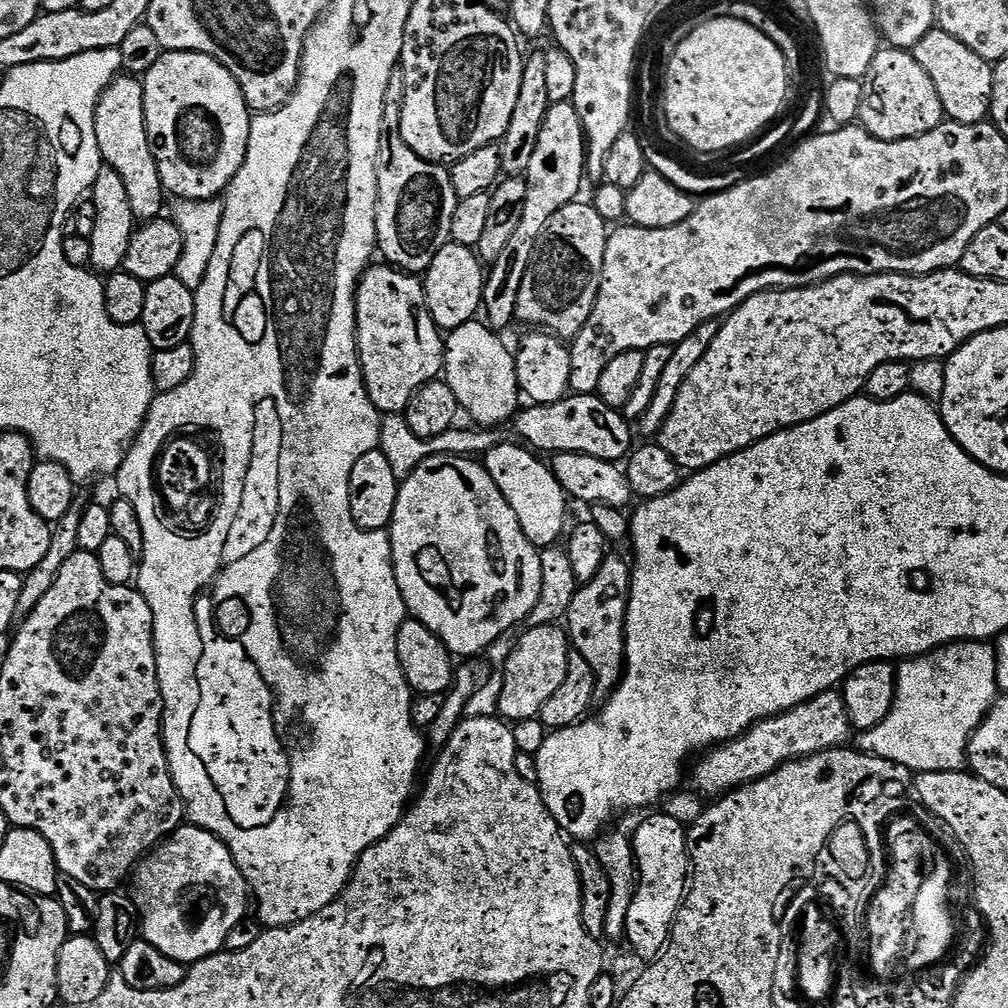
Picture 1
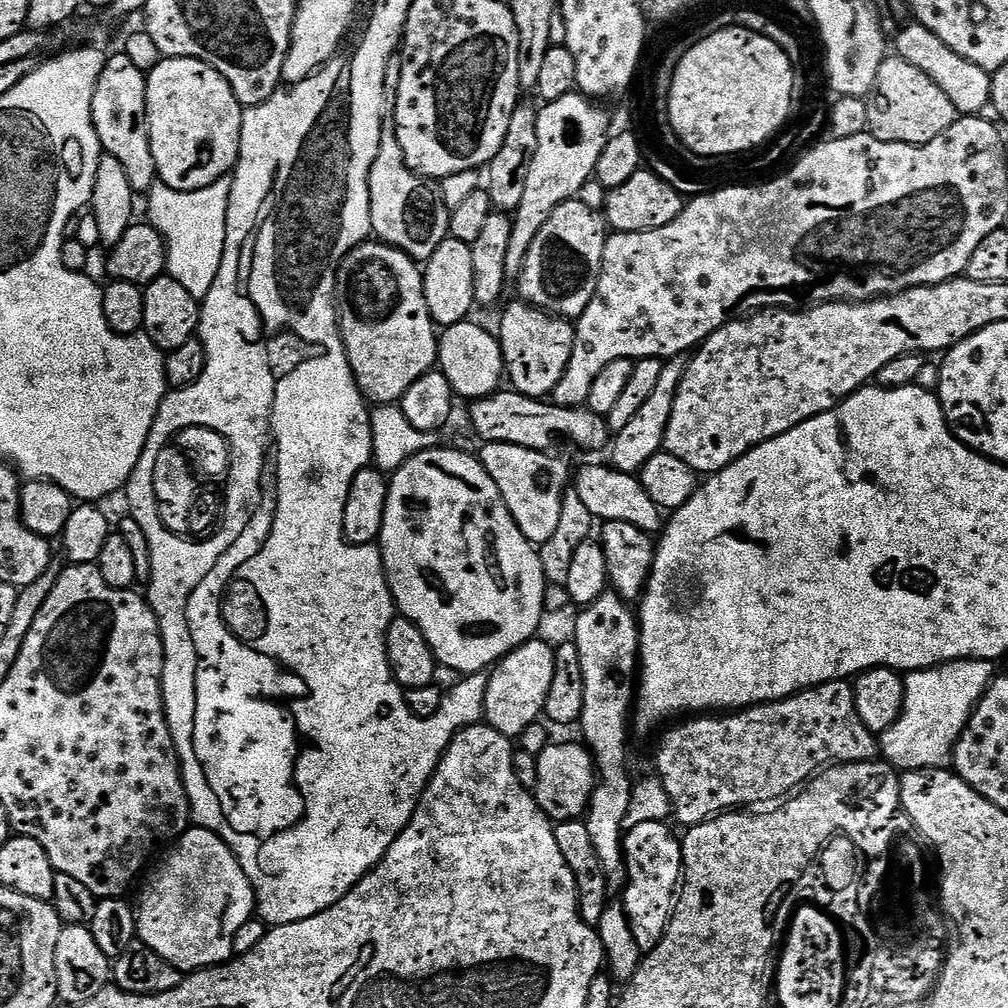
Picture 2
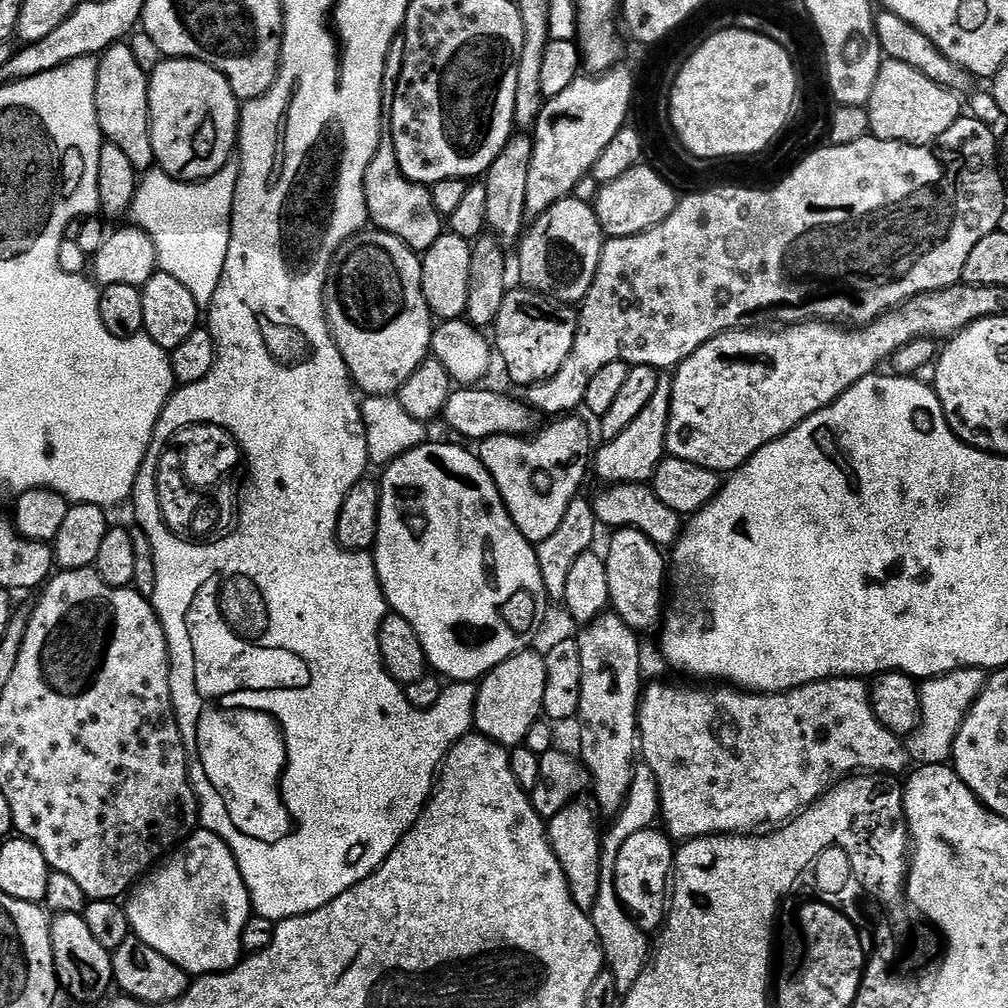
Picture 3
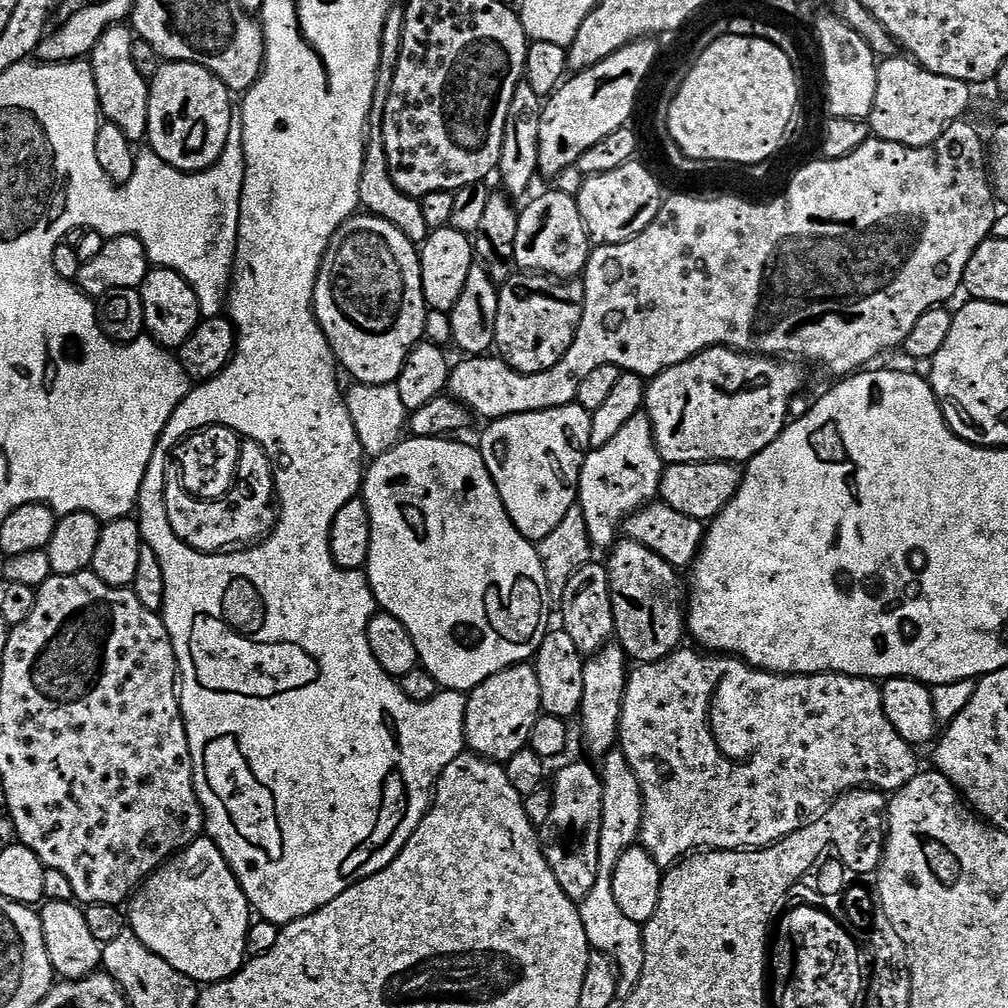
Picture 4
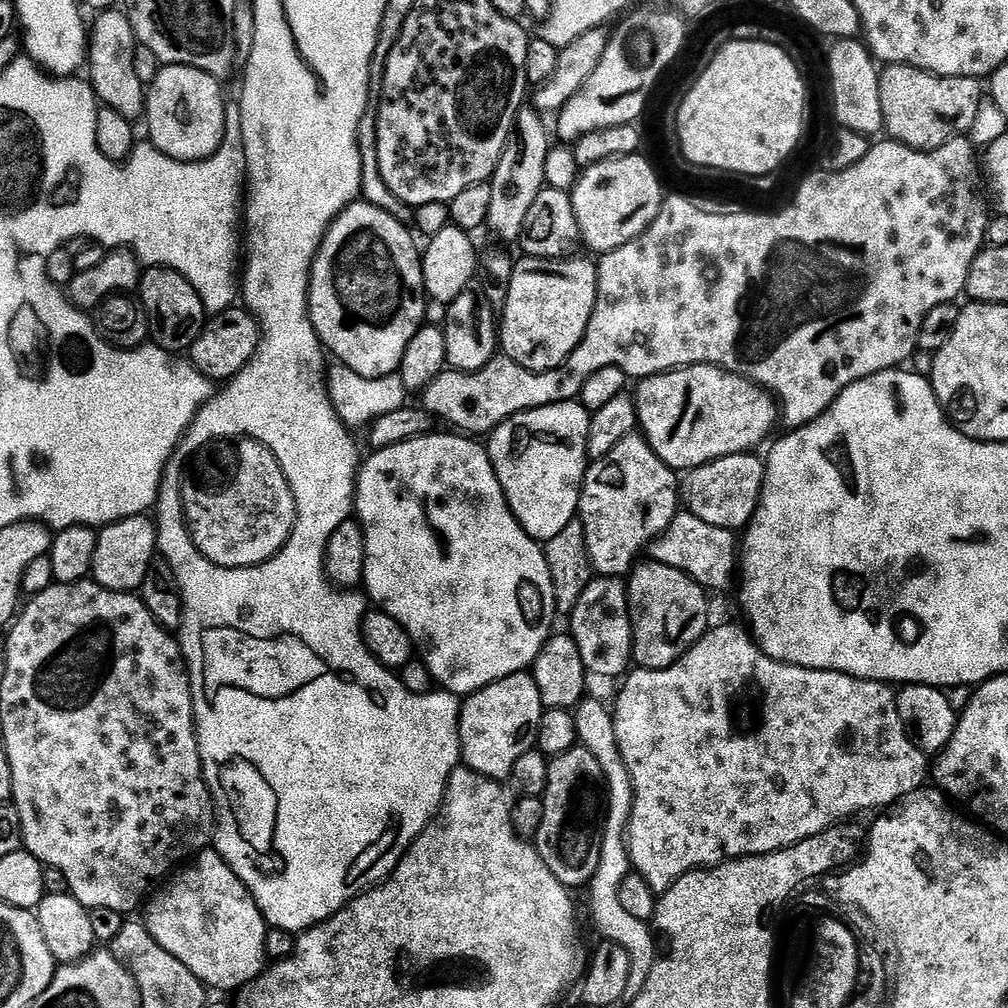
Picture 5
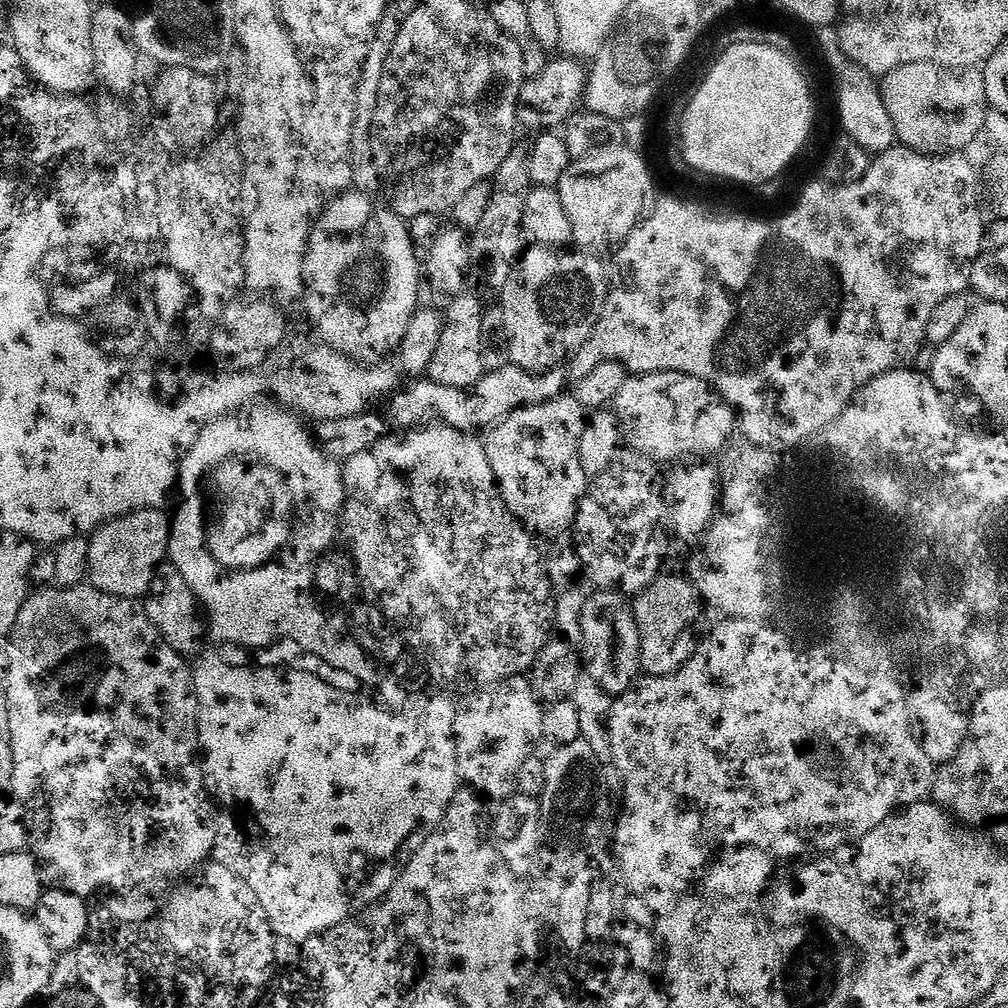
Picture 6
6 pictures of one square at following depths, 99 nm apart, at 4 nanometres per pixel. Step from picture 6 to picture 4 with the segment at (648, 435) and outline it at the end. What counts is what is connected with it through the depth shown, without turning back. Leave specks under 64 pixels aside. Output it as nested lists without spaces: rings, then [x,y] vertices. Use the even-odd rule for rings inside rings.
[[[721,346],[702,350],[686,362],[651,377],[644,393],[644,408],[665,465],[723,460],[740,466],[766,450],[789,423],[792,402],[801,395],[804,376],[792,364],[795,363],[784,358],[758,356]]]

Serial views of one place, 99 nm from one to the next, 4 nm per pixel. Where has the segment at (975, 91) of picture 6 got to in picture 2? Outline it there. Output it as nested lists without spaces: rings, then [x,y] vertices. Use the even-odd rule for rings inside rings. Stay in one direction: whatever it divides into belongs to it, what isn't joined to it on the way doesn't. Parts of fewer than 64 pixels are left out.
[[[889,55],[878,66],[876,85],[867,97],[868,132],[882,142],[898,142],[899,144],[925,144],[938,134],[942,134],[957,120],[954,102],[918,70],[918,66],[910,66],[901,56]]]

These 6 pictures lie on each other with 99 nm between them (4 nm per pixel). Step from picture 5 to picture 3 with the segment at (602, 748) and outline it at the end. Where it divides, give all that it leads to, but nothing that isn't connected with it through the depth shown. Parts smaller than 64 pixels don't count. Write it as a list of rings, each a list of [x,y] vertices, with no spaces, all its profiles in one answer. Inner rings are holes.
[[[640,762],[633,767],[632,784],[628,787],[628,794],[624,797],[624,804],[621,805],[619,812],[615,813],[613,822],[602,836],[600,846],[600,861],[602,862],[602,870],[600,871],[600,889],[596,898],[596,904],[590,909],[590,919],[592,928],[596,932],[596,939],[600,941],[600,948],[604,951],[604,963],[606,971],[613,976],[614,985],[620,994],[626,994],[634,986],[634,982],[638,982],[638,978],[644,973],[644,969],[650,964],[650,940],[642,931],[640,925],[634,922],[633,917],[626,911],[624,905],[621,904],[619,896],[615,890],[615,860],[622,849],[622,844],[626,842],[632,834],[653,827],[657,823],[660,814],[660,791],[656,785],[654,774],[650,770],[650,766]]]

